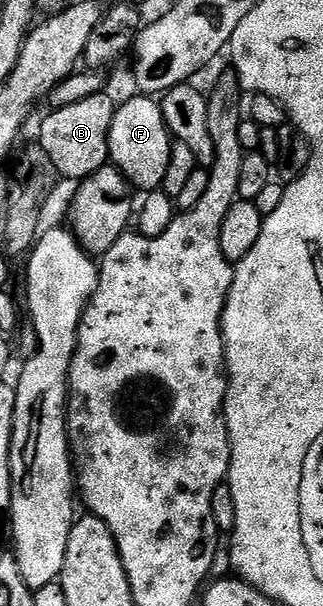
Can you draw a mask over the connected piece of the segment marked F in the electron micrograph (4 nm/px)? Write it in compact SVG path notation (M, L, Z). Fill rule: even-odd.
M152 97L139 98L128 99L117 106L114 121L110 125L108 154L131 186L137 192L147 193L163 188L174 140L168 133L159 102Z

